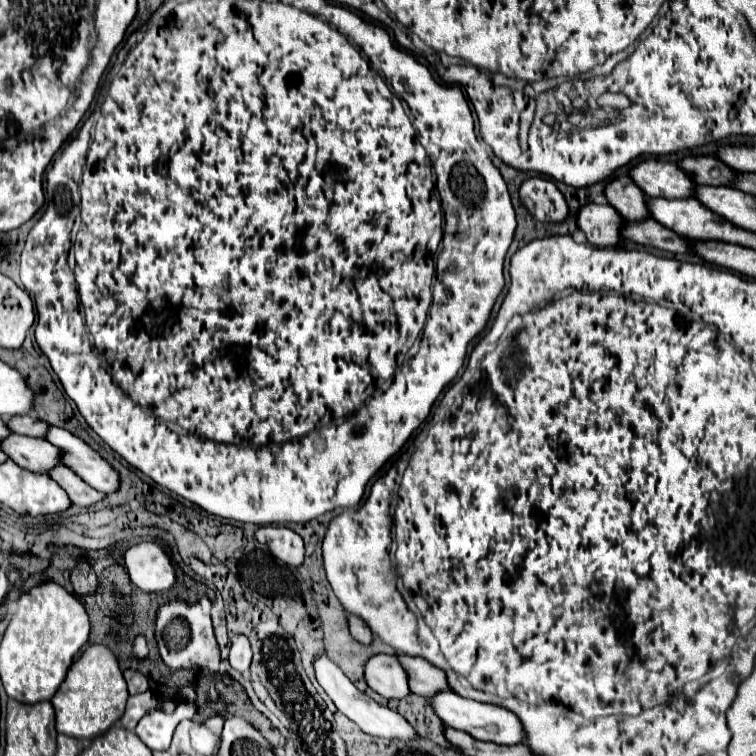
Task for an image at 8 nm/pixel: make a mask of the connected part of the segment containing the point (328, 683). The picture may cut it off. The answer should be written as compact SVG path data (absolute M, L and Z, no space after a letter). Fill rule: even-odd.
M319 654L313 662L315 668L315 676L317 682L321 684L321 688L327 692L327 696L333 700L333 704L337 706L337 710L341 714L345 714L349 720L353 720L363 732L371 734L371 736L379 736L379 738L415 738L415 730L411 728L411 724L407 724L407 720L403 720L403 716L399 716L397 712L391 712L391 708L377 704L373 698L369 698L367 694L359 692L353 682L331 662L331 658L327 654Z

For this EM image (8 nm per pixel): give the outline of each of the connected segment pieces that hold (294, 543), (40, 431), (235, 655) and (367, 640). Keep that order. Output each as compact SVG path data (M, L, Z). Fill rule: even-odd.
M261 526L255 532L255 538L269 548L269 552L283 560L289 566L303 564L303 538L289 528L275 528L275 526Z
M23 414L23 416L15 416L7 422L7 428L15 434L23 434L23 436L37 436L41 438L47 430L47 424L39 418L35 418L33 414Z
M237 636L235 640L233 640L233 644L231 644L231 654L229 654L229 662L231 662L231 666L237 670L237 672L241 672L241 674L245 674L247 670L249 670L249 666L251 666L251 644L249 644L249 640L245 638L245 636Z
M347 614L347 622L349 622L349 632L351 632L351 636L355 640L359 640L361 644L371 644L373 634L371 634L371 630L367 628L367 624L359 616Z

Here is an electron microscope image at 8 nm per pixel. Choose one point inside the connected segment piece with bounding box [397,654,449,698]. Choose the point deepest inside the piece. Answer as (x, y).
(424, 679)

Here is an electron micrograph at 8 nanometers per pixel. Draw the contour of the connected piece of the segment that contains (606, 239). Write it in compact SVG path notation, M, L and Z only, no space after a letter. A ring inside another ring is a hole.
M599 204L581 206L577 214L577 226L579 230L583 230L583 234L593 246L609 248L621 242L619 228L623 226L623 220L611 206L599 206Z

